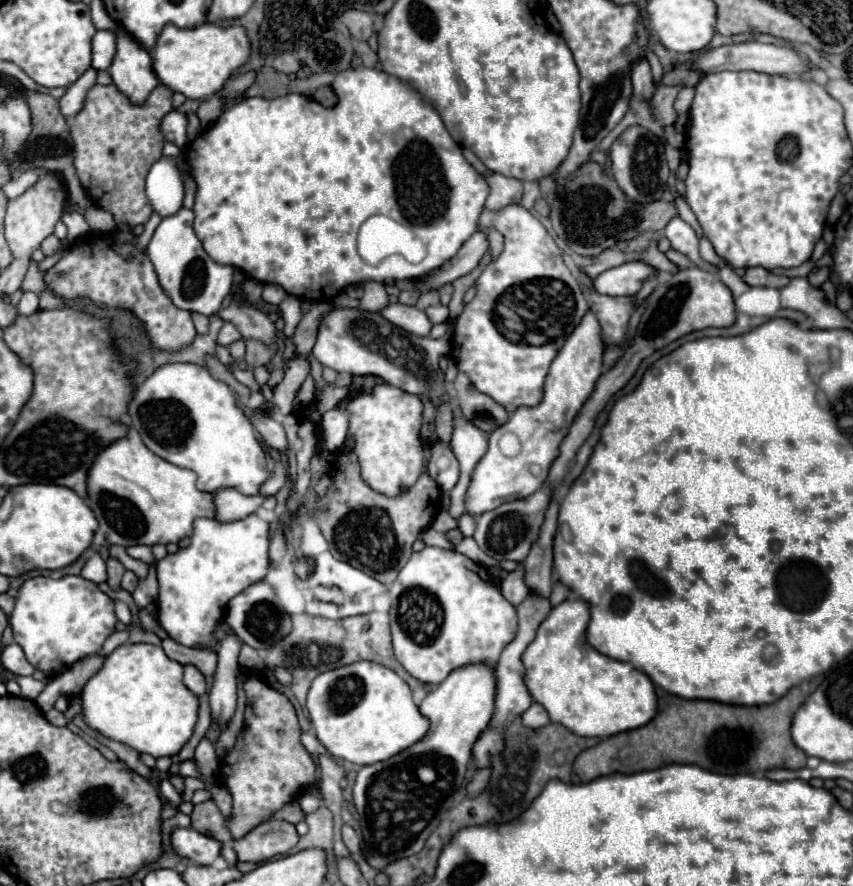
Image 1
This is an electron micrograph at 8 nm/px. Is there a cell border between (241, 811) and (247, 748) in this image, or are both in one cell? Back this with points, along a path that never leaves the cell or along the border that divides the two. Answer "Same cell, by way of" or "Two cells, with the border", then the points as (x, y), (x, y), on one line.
Same cell, by way of (245, 790)

